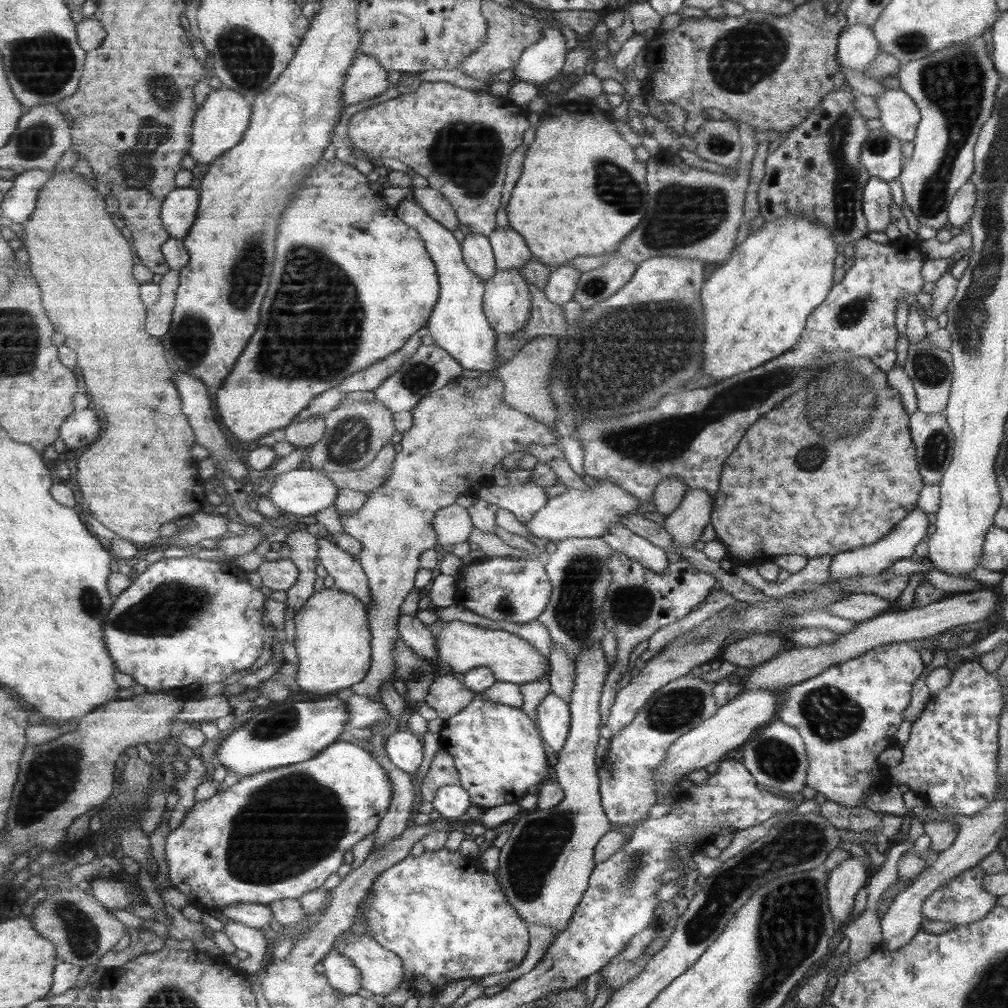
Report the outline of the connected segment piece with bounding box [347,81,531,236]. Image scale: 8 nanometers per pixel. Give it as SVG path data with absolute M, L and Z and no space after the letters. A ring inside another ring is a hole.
M422 82L414 93L406 93L357 112L349 120L348 138L355 148L374 159L394 158L425 176L430 187L443 192L457 211L458 219L472 232L492 235L498 228L498 212L508 176L512 154L523 146L524 134L531 124L527 109L516 105L508 96L497 97L489 92L478 94L450 82Z

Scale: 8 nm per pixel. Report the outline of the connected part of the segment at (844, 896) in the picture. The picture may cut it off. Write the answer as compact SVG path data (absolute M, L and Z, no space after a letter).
M850 856L828 874L827 902L836 922L848 922L854 908L856 894L866 886L868 867L865 860Z

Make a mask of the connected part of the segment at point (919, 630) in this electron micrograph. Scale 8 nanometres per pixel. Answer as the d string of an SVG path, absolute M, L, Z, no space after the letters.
M984 588L967 593L956 593L922 608L910 608L897 614L882 613L875 618L857 623L851 632L838 635L832 645L815 648L790 646L788 650L782 651L776 657L752 667L750 674L743 679L745 680L743 686L746 690L752 688L786 689L823 673L828 666L865 654L876 646L892 643L907 644L910 640L934 636L961 624L984 621L990 614L994 614L995 610L999 610L999 607L1000 595Z

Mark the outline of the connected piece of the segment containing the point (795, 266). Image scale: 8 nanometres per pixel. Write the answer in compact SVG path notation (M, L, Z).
M790 216L780 217L774 221L765 221L760 229L751 231L743 242L736 246L731 257L725 262L712 267L709 274L708 286L704 286L702 294L704 294L704 312L708 314L708 342L704 344L704 354L708 354L708 358L704 358L704 374L714 376L718 380L722 378L730 378L736 376L736 373L743 373L756 367L761 367L765 362L779 357L786 350L791 349L799 340L808 315L828 296L834 282L834 259L838 256L840 248L836 245L834 237L830 236L828 226L818 221L812 221L812 217L806 216Z

